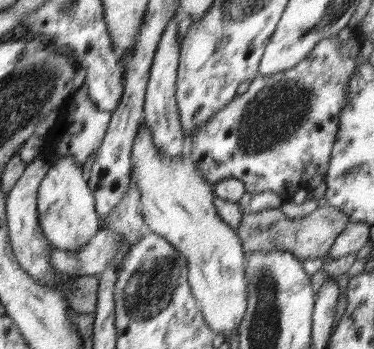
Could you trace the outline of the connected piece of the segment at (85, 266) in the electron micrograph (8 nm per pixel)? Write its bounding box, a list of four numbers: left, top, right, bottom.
[50,228,126,276]

